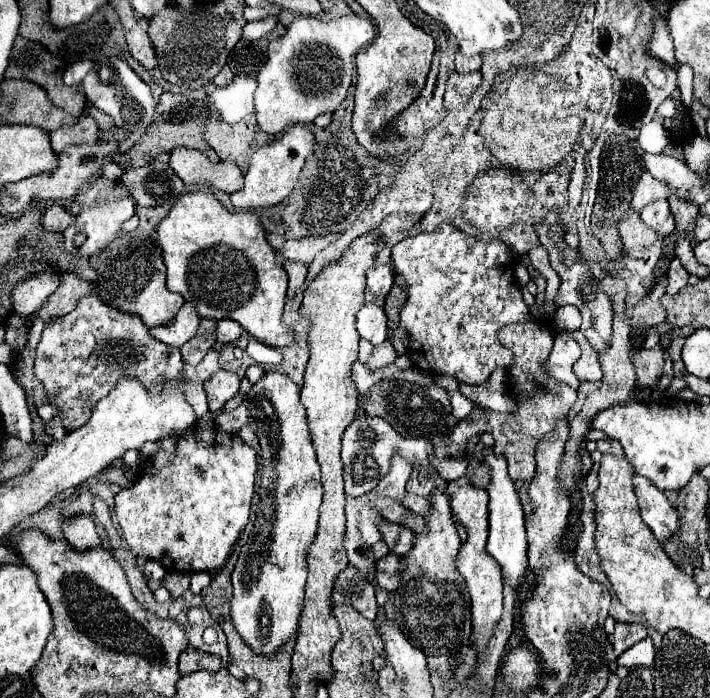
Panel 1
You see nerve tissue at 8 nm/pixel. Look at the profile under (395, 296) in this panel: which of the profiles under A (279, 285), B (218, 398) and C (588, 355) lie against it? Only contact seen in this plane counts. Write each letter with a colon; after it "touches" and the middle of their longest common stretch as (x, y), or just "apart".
A: apart
B: apart
C: apart

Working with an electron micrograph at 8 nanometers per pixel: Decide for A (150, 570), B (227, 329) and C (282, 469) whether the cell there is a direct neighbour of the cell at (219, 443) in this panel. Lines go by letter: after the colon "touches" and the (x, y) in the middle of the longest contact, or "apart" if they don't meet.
A: touches (158, 563)
B: apart
C: touches (257, 471)

